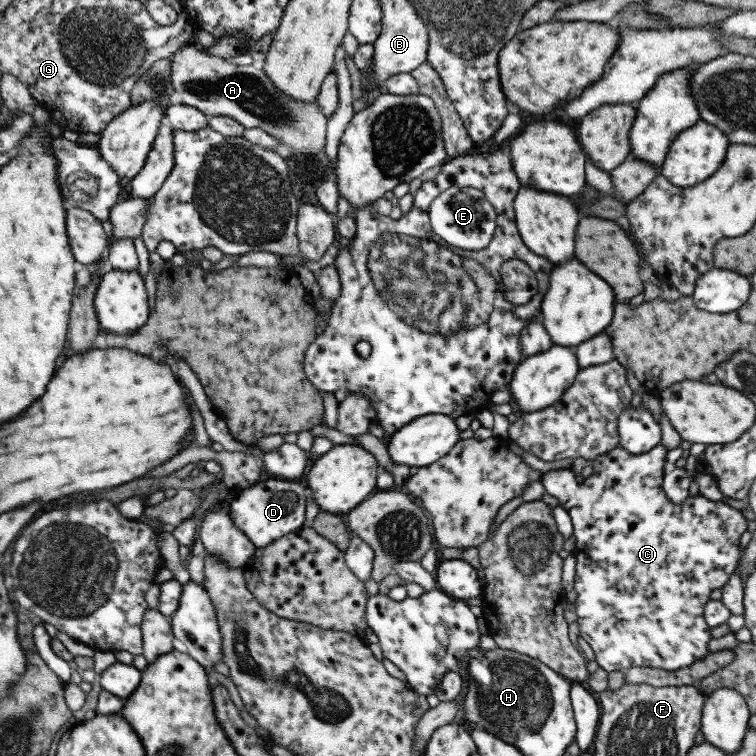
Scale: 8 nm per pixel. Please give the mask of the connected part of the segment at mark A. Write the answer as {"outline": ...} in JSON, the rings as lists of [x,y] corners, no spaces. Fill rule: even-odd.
{"outline":[[[193,42],[175,51],[169,70],[168,80],[181,97],[181,105],[191,106],[207,117],[228,116],[244,128],[261,128],[295,153],[315,154],[324,148],[326,116],[316,104],[297,102],[283,94],[263,70],[211,57]]]}

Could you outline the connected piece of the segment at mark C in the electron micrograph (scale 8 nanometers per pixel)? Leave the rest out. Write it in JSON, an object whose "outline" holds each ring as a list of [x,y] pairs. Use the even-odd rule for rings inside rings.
{"outline":[[[659,442],[643,454],[631,454],[623,450],[618,444],[605,454],[596,456],[588,463],[593,467],[590,476],[577,483],[575,474],[570,468],[550,470],[541,474],[540,483],[544,492],[557,498],[563,510],[569,515],[572,525],[571,543],[568,545],[571,555],[575,558],[575,572],[573,592],[575,592],[576,622],[579,625],[579,636],[589,644],[595,654],[597,665],[605,672],[625,671],[632,667],[655,668],[665,671],[677,671],[688,665],[693,665],[697,660],[707,654],[707,642],[710,626],[704,621],[704,608],[709,600],[710,593],[721,589],[729,577],[733,575],[739,565],[739,538],[747,530],[747,524],[740,511],[721,501],[711,501],[700,493],[690,496],[683,503],[675,504],[665,495],[662,487],[662,476],[667,468],[664,463],[666,448]]]}

